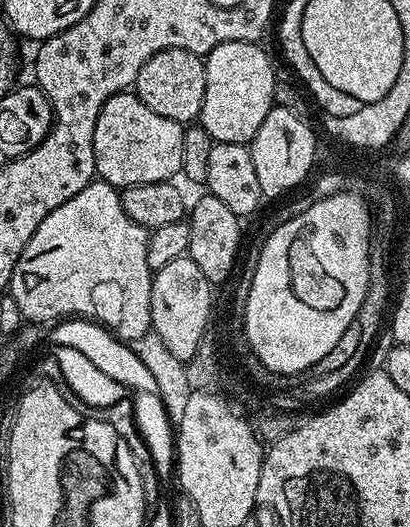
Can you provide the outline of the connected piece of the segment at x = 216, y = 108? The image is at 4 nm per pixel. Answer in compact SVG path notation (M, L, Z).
M255 41L219 43L204 58L207 87L203 95L203 107L199 125L214 142L249 145L255 139L263 119L275 108L273 92L278 74L273 74L273 61Z

